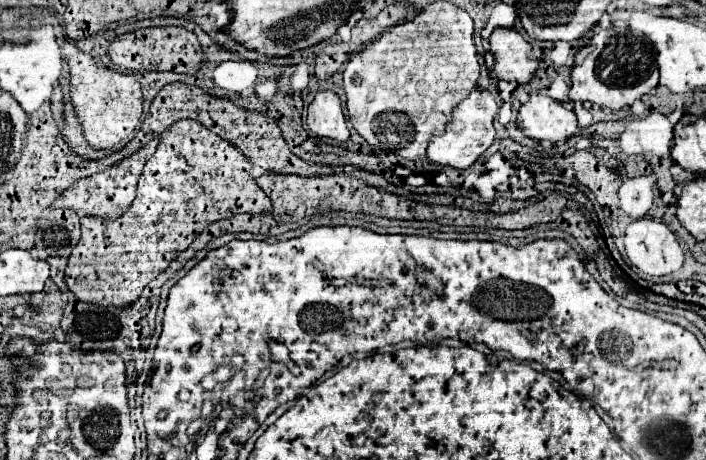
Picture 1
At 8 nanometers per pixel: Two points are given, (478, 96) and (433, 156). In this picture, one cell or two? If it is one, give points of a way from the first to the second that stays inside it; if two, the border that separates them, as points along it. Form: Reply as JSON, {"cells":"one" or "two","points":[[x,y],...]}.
{"cells":"one","points":[[469,131]]}

